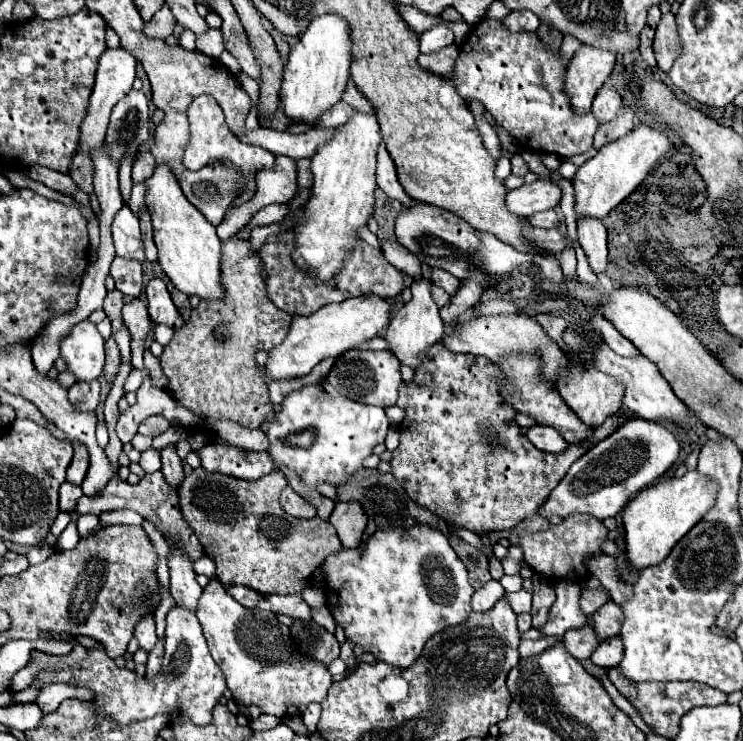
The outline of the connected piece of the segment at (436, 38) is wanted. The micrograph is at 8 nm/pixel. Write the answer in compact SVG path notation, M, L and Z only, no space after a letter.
M444 23L424 31L420 35L420 51L422 53L434 53L434 51L440 51L442 47L454 43L454 33L450 27L446 27Z

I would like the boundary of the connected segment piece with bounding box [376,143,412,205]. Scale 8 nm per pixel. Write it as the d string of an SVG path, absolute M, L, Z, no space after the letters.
M380 143L380 147L378 147L378 169L376 169L376 181L378 181L378 187L380 187L388 197L398 199L402 205L404 205L404 203L412 203L412 197L408 197L406 191L402 189L402 185L398 183L394 161L390 159L390 155L388 155L384 143Z

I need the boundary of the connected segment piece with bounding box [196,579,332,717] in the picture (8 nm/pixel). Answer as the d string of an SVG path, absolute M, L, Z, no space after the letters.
M210 579L202 591L196 615L208 649L222 669L236 703L246 707L256 705L262 713L286 717L302 715L310 703L320 703L328 693L332 685L328 665L284 645L280 637L290 637L290 629L278 621L276 613L240 605L218 579Z

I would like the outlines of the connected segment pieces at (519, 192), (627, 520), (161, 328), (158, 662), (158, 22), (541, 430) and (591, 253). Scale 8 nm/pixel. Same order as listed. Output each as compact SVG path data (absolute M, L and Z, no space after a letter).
M538 179L534 183L524 183L518 189L512 189L506 197L506 207L520 217L534 215L538 211L554 209L560 203L562 191L550 179Z
M686 471L682 477L662 479L632 499L622 513L626 531L626 555L632 567L644 569L648 565L662 563L672 547L714 507L720 483L698 471Z
M154 325L154 339L160 343L160 345L168 345L172 341L172 335L174 331L168 327L168 325Z
M158 641L156 647L148 655L148 663L146 663L146 675L148 675L148 679L156 677L162 671L162 657L164 657L164 641Z
M164 5L148 23L144 23L144 35L148 37L158 37L158 39L166 39L172 35L174 29L174 15L170 13L168 5Z
M534 425L528 429L526 437L530 439L532 445L546 453L562 453L566 449L566 441L554 427L544 427L544 425Z
M596 217L578 219L578 243L586 251L592 271L598 275L606 271L606 263L608 263L606 237L608 237L608 231L600 219Z

